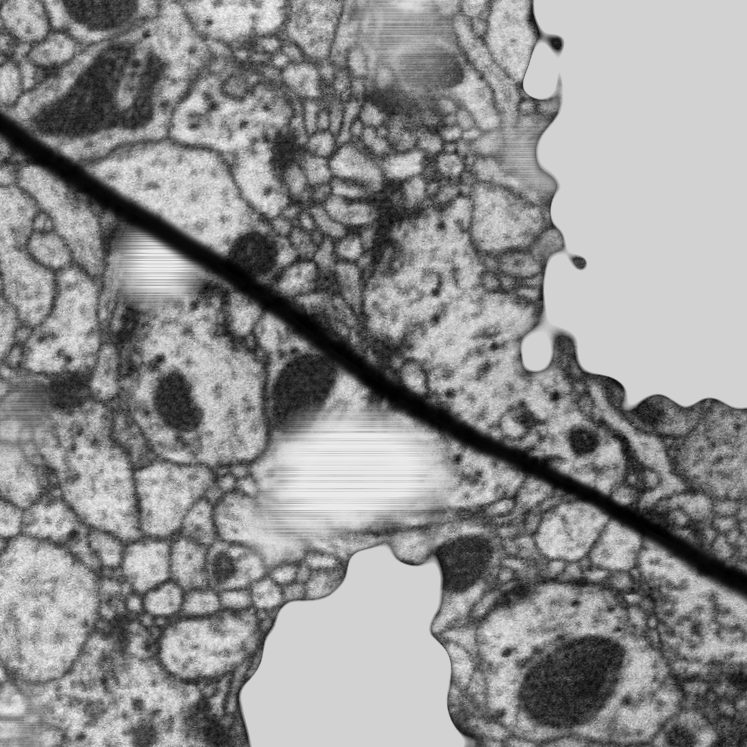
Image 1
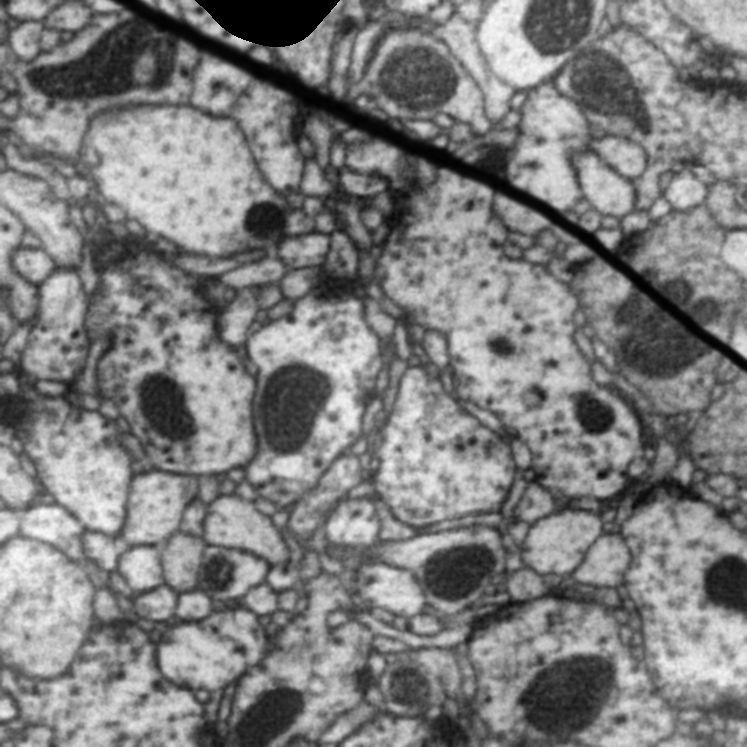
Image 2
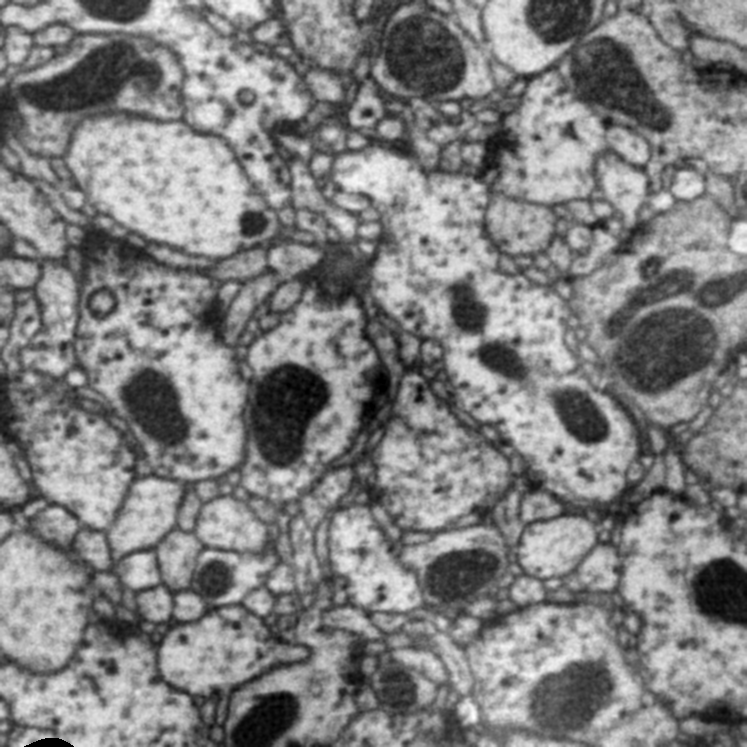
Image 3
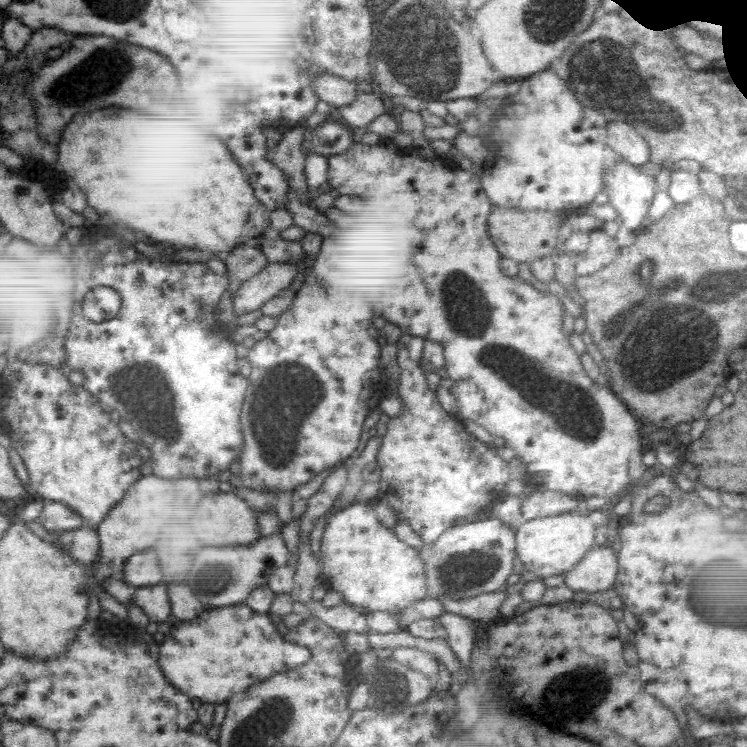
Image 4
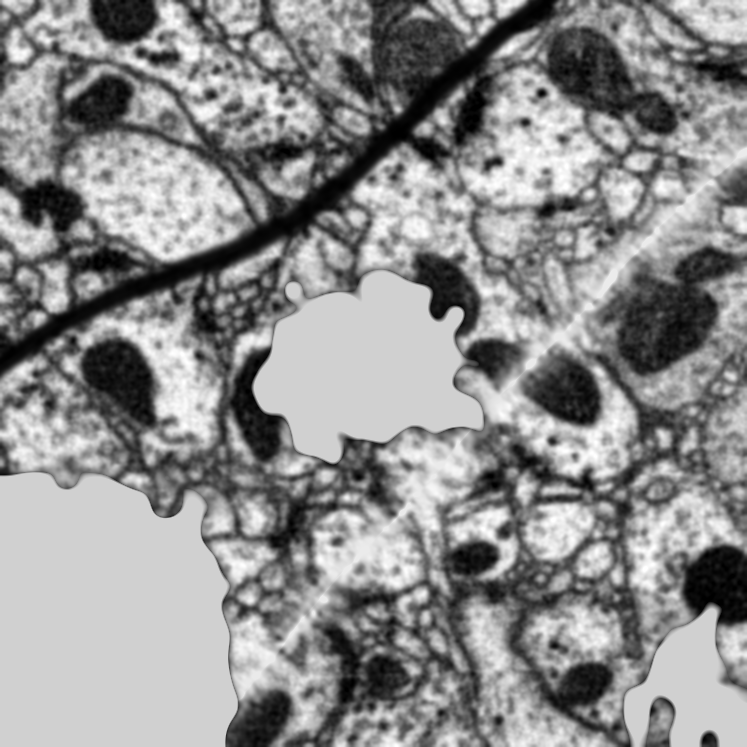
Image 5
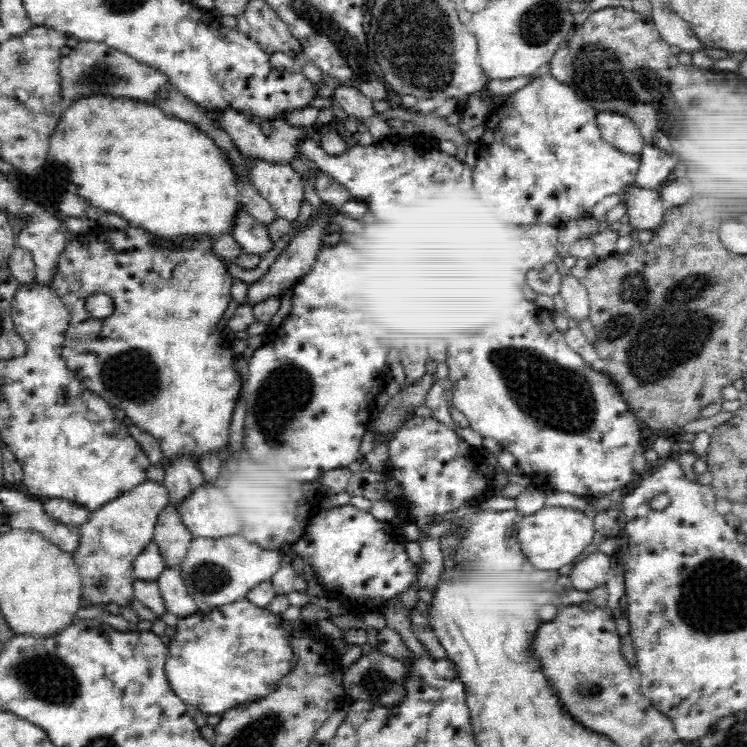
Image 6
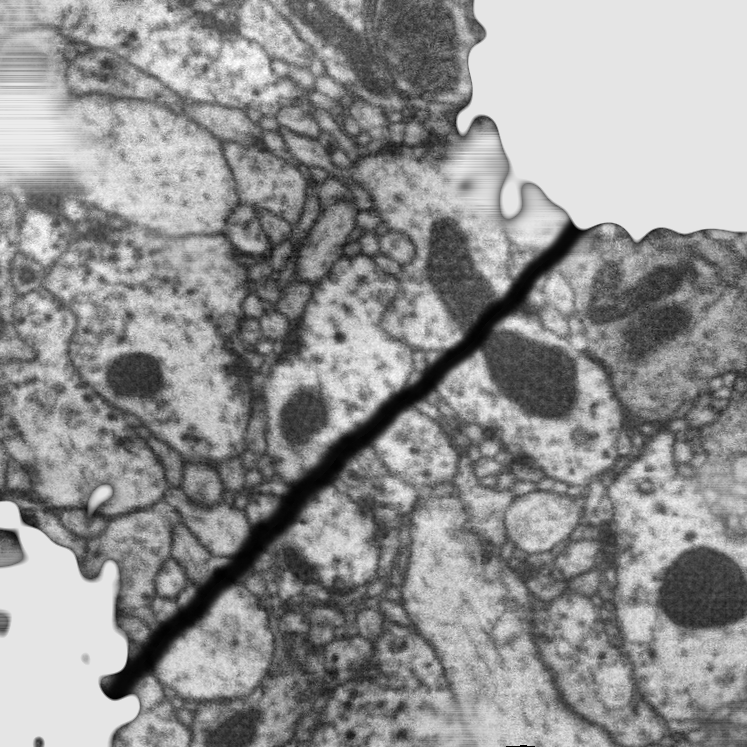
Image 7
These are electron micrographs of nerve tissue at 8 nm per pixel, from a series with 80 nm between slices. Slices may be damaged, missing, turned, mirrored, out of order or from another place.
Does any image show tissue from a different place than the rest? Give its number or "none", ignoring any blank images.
none

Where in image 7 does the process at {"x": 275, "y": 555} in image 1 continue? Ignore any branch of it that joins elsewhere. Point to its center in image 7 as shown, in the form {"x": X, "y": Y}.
{"x": 225, "y": 531}

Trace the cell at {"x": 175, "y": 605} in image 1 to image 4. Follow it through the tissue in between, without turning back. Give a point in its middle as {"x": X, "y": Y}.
{"x": 153, "y": 600}

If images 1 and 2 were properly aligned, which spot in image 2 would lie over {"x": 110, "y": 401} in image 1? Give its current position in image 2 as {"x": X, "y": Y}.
{"x": 104, "y": 410}

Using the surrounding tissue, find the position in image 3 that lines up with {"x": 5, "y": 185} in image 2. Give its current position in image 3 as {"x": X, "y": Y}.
{"x": 0, "y": 194}

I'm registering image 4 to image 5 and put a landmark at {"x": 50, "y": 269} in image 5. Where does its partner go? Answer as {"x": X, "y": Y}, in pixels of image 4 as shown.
{"x": 43, "y": 244}

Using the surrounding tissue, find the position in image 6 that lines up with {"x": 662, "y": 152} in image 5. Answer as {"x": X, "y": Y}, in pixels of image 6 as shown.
{"x": 676, "y": 158}

